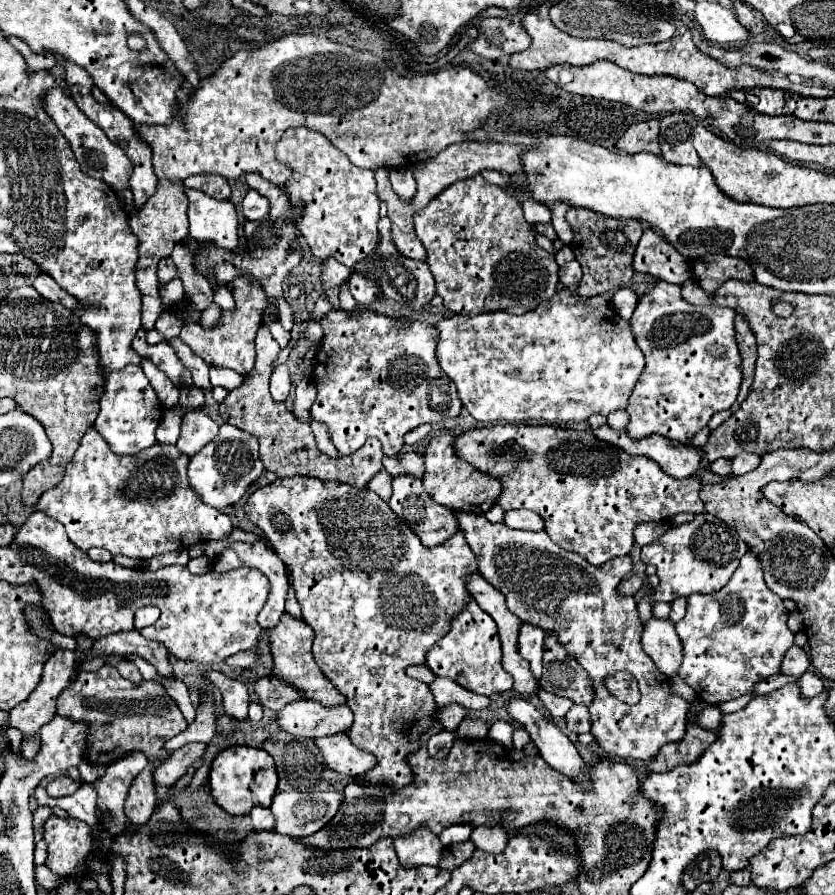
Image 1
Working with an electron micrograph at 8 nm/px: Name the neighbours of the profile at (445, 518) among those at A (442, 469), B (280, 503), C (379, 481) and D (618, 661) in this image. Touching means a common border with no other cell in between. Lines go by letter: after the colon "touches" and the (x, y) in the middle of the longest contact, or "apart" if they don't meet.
A: touches (433, 498)
B: touches (415, 532)
C: touches (391, 488)
D: touches (457, 520)

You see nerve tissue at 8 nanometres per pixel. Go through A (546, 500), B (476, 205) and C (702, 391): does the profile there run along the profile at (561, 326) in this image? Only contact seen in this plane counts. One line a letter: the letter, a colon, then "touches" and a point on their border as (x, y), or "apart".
A: touches (523, 423)
B: touches (487, 312)
C: touches (643, 357)

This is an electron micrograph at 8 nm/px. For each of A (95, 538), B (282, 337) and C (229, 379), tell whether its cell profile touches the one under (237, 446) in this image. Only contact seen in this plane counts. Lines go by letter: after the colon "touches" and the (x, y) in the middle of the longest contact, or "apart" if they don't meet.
A: touches (193, 490)
B: apart
C: apart

